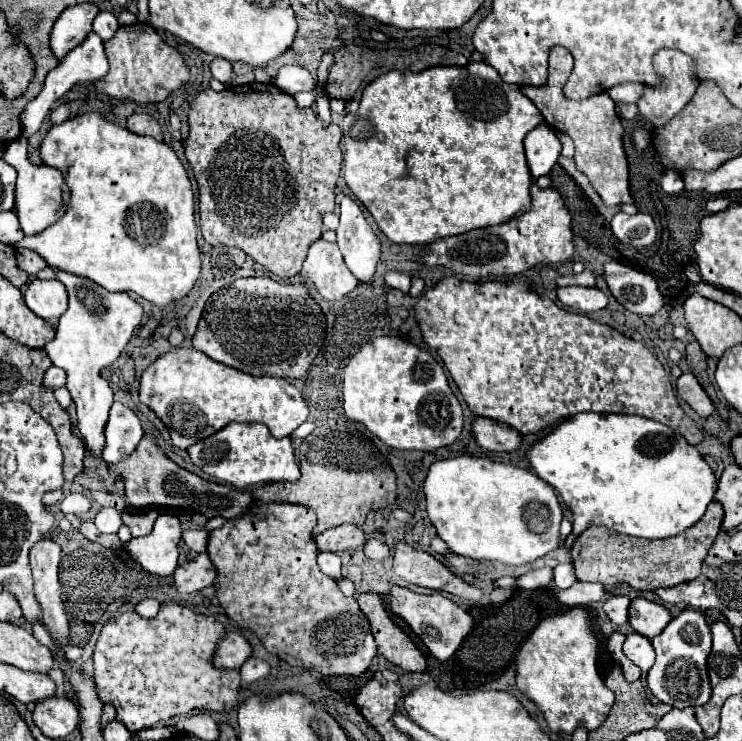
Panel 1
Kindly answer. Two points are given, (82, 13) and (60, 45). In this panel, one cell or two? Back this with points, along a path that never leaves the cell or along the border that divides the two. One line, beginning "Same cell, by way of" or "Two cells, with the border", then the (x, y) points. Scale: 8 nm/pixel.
Same cell, by way of (68, 29)

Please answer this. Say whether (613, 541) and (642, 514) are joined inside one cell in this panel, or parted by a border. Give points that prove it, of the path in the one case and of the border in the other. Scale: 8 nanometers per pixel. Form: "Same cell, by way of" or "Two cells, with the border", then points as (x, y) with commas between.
Two cells, with the border (576, 537), (592, 525), (606, 526), (615, 532), (620, 532), (627, 536), (649, 540), (667, 539), (676, 536)

